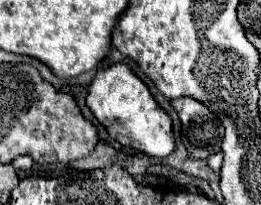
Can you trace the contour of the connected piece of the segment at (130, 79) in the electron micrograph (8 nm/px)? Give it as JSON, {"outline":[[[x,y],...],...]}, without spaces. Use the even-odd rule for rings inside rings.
{"outline":[[[115,63],[107,69],[97,71],[87,93],[87,107],[93,111],[97,121],[109,131],[109,135],[123,147],[137,149],[143,155],[165,157],[173,151],[171,117],[157,105],[147,85],[133,75],[125,63]]]}

